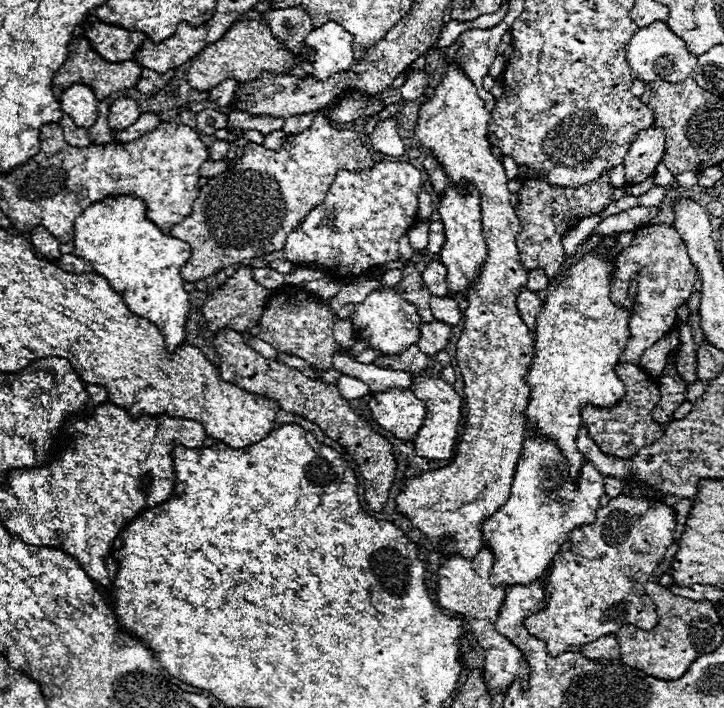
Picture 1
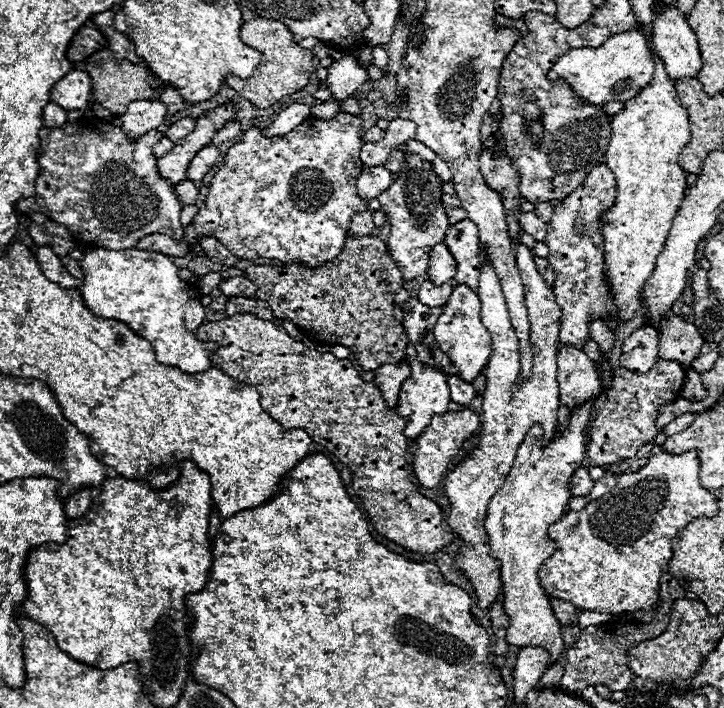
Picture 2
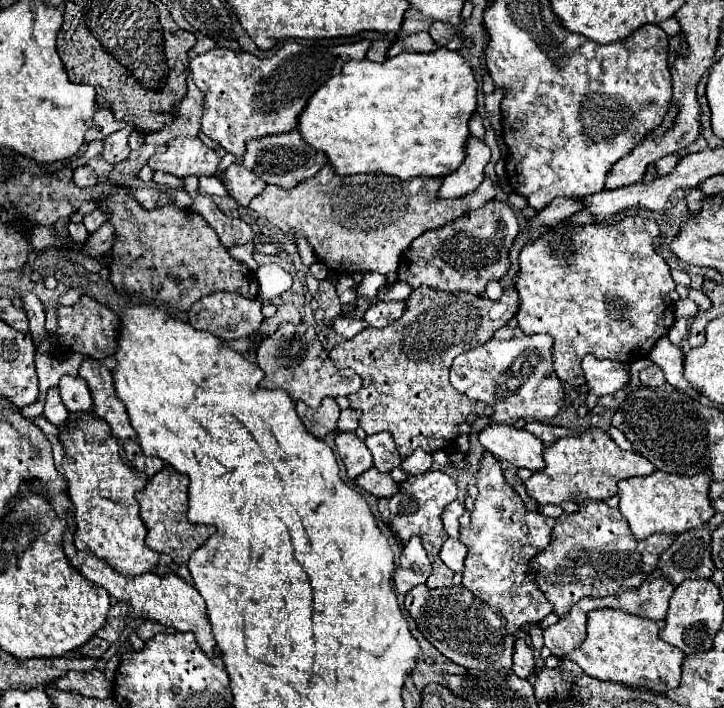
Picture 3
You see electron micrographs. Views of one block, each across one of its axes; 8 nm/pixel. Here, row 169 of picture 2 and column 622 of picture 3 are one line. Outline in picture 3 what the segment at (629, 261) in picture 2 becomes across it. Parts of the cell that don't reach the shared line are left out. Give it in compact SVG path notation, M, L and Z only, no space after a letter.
M616 608L592 610L586 624L586 640L578 650L570 652L570 658L592 678L668 692L680 684L684 656L676 646L660 638L662 628L664 620L650 620Z

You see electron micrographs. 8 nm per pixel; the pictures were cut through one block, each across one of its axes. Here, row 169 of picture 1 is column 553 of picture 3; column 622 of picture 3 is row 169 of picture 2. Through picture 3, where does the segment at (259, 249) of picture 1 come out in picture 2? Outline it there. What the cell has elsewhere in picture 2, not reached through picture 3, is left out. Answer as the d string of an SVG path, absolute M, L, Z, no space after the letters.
M340 112L332 120L316 120L310 116L288 134L272 138L262 136L262 128L252 126L242 132L234 146L228 148L224 164L210 180L206 206L202 206L192 224L184 228L184 242L176 242L166 234L150 234L138 240L136 248L146 252L162 252L166 256L186 256L190 254L186 244L198 244L202 236L216 236L234 256L242 260L276 258L282 264L300 262L306 268L332 262L342 252L350 218L362 210L368 210L368 202L356 194L356 180L362 172L360 148L362 120L348 112Z

